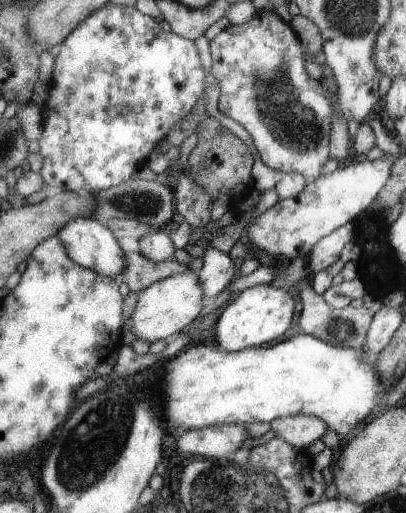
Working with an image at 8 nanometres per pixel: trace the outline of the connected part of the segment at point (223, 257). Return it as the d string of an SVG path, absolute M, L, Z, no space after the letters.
M211 246L206 250L202 264L198 277L206 294L205 301L210 302L236 278L238 265L229 253Z

